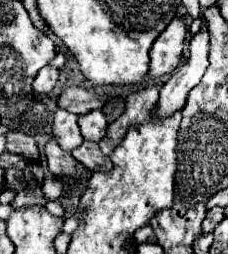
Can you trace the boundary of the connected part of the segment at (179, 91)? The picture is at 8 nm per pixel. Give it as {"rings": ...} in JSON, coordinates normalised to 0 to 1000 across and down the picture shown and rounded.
{"rings":[[[912,91],[833,154],[833,209],[789,264],[737,303],[719,343],[702,350],[693,390],[693,445],[754,445],[763,429],[798,429],[833,350],[886,311],[904,256],[912,256],[912,201],[921,201],[921,130]]]}

